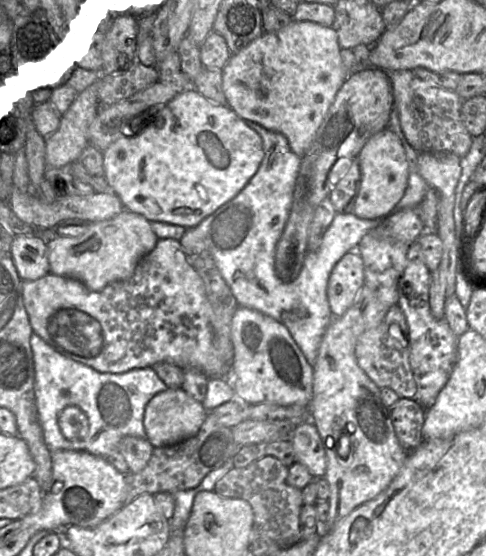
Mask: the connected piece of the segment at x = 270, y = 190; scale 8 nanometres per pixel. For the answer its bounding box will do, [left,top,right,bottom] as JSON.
[195,121,382,367]

